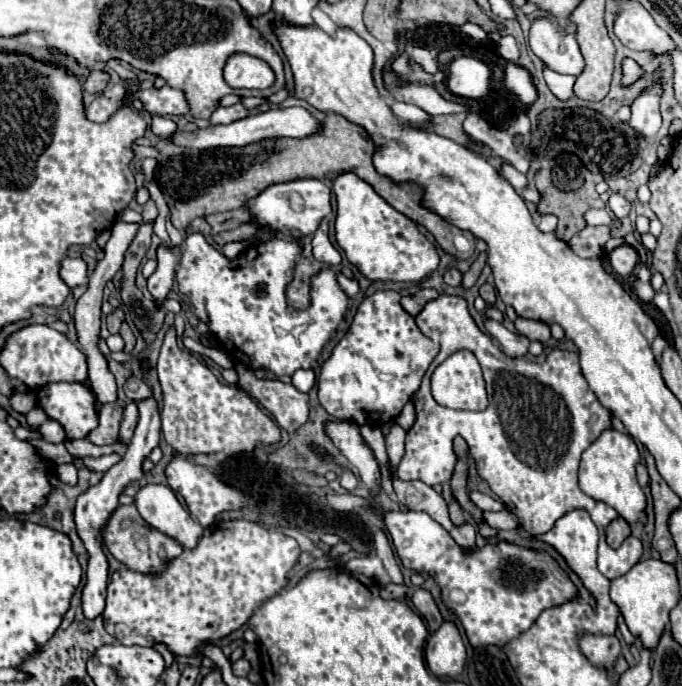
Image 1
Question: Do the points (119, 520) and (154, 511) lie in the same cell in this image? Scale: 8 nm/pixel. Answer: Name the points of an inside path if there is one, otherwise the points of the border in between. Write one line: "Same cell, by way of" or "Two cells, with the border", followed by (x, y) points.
Two cells, with the border (133, 504), (142, 516), (142, 519), (150, 527), (155, 527), (158, 531), (168, 535), (168, 537), (179, 541), (185, 549)

